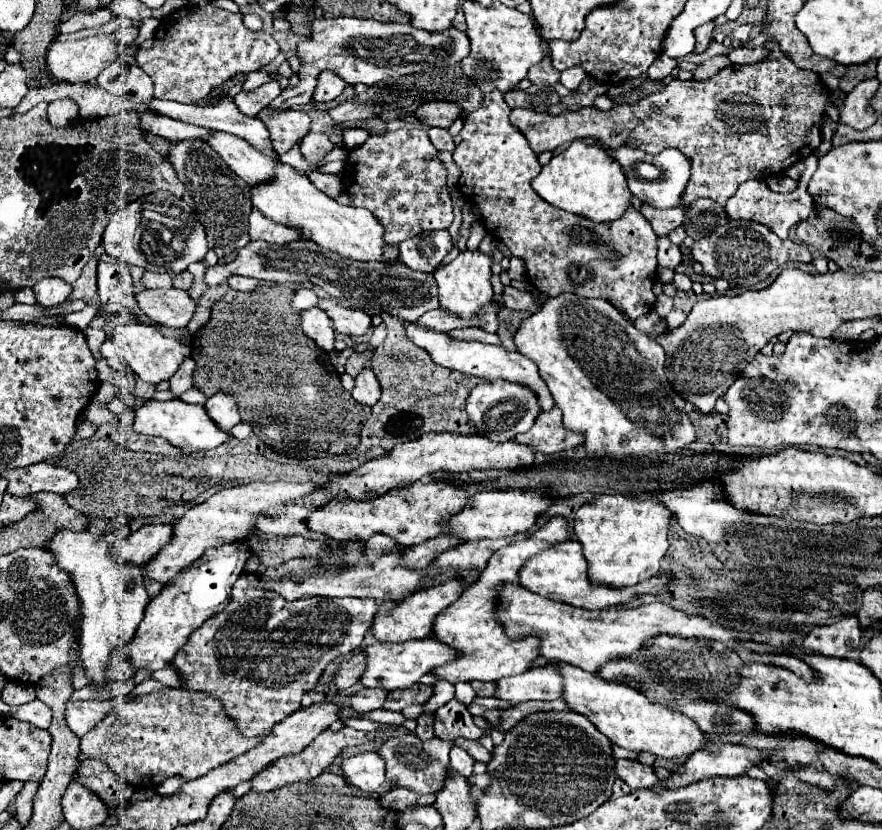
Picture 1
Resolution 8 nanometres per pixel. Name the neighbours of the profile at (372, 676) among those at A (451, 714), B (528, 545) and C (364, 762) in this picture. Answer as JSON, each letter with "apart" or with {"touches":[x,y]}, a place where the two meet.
{"A":"apart","B":{"touches":[450,648]},"C":"apart"}

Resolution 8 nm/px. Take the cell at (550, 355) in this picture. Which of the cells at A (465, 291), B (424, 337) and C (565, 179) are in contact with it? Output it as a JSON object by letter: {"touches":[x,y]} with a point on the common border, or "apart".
{"A":"apart","B":{"touches":[538,372]},"C":"apart"}

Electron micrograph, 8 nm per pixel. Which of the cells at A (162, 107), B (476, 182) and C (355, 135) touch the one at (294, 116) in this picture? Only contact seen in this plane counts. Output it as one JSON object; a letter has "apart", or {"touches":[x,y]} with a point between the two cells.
{"A":{"touches":[269,135]},"B":"apart","C":"apart"}

